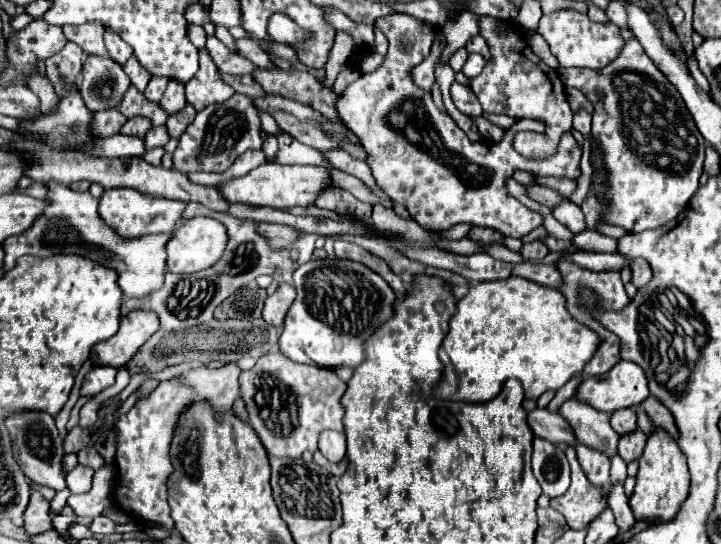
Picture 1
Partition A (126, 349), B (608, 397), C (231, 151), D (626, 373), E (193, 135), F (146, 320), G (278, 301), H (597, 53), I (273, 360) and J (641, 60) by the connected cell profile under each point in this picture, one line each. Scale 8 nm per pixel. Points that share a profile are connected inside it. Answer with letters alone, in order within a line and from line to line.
A F
B D
C E
G
H
I
J

